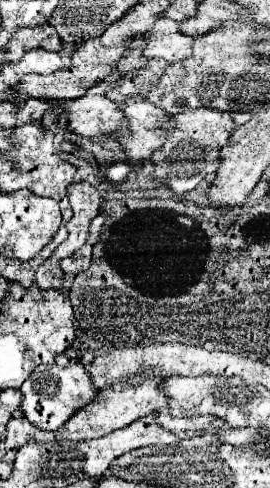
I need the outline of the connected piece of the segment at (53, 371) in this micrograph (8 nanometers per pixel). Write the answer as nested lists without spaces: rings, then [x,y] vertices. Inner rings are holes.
[[[58,355],[52,365],[40,365],[36,371],[30,373],[30,377],[20,387],[22,403],[20,411],[26,421],[30,421],[38,429],[60,429],[70,413],[76,409],[82,409],[82,405],[88,405],[96,397],[96,389],[86,373],[86,369],[66,355]]]

